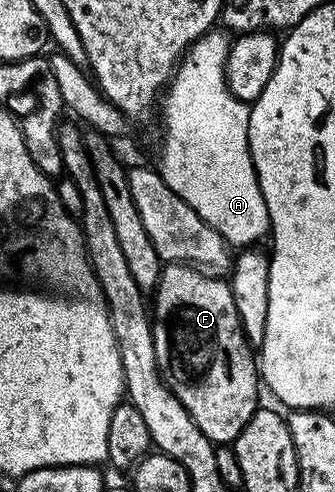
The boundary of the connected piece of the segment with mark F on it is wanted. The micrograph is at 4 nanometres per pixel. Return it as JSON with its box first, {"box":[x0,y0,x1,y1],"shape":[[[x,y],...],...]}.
{"box":[150,263,258,446],"shape":[[[165,263],[160,270],[154,299],[156,301],[150,304],[152,338],[156,365],[164,385],[176,395],[178,402],[182,402],[198,430],[202,430],[208,440],[217,446],[231,445],[258,407],[258,360],[240,324],[229,281],[190,264]]]}

